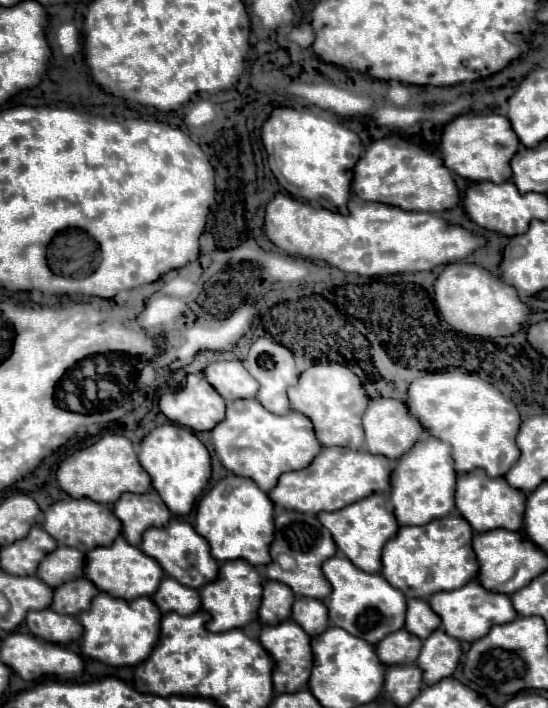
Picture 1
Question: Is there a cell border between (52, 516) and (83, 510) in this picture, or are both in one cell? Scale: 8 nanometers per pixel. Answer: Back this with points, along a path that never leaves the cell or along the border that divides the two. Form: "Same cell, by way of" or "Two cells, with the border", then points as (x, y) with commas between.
Same cell, by way of (63, 515), (68, 506)

